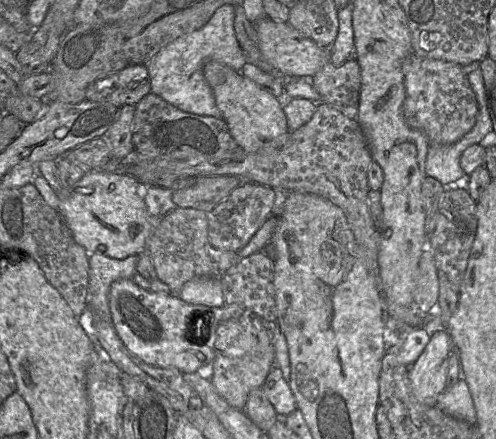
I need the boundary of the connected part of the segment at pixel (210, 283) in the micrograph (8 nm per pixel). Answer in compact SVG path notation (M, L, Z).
M198 277L190 280L183 286L179 297L193 305L222 307L226 304L220 277Z

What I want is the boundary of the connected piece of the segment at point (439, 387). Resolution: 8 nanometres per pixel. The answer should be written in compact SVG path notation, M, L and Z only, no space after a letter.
M436 330L418 359L409 367L408 376L414 396L421 403L435 405L438 396L447 388L449 358L454 350L452 338L446 330Z

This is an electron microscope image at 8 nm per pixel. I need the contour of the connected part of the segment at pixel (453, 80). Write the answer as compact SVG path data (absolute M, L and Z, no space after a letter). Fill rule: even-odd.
M412 52L404 62L403 73L406 96L402 109L405 121L410 127L423 131L430 145L452 144L473 128L478 105L461 66L445 60L422 58Z

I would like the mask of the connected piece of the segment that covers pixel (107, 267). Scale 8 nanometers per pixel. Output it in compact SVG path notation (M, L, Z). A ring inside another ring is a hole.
M99 251L89 253L88 307L111 315L109 292L111 285L120 279L132 279L136 273L138 255L125 259L111 258Z

